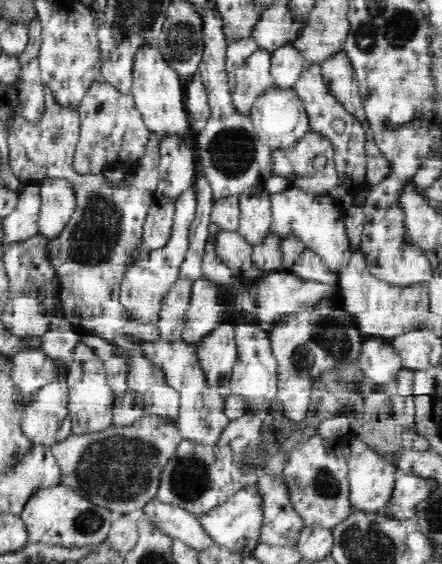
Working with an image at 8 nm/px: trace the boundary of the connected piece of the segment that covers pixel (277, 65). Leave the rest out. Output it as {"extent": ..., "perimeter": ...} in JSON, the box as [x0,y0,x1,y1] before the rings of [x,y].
{"extent":[271,45,306,90],"perimeter":[[[293,45],[276,48],[271,53],[273,86],[282,90],[292,89],[306,65],[305,58]]]}

